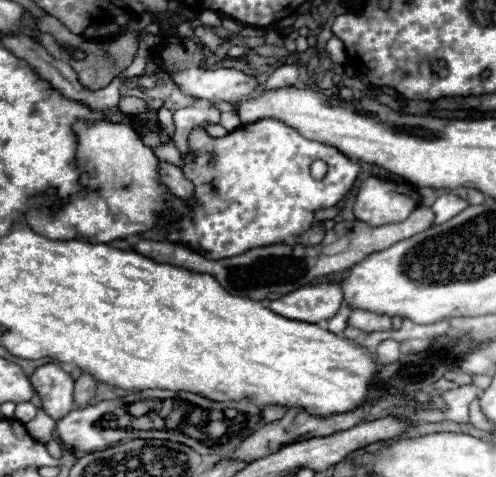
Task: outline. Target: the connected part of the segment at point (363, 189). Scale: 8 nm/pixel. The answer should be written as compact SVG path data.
M377 176L363 180L353 208L355 218L367 222L369 226L403 222L417 208L417 200L393 192L393 186L411 186L411 184L381 180Z

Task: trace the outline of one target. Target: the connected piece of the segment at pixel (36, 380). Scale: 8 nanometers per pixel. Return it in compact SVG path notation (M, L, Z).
M57 362L39 366L31 374L31 384L43 402L43 410L61 420L73 408L73 378Z

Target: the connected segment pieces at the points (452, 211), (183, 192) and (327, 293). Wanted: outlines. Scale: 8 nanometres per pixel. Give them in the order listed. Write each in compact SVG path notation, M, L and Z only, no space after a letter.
M441 194L431 206L431 210L435 214L435 222L433 224L443 224L443 222L451 220L453 216L457 216L467 206L469 206L469 200L457 196L457 194Z
M159 162L159 178L181 200L193 198L193 184L183 176L179 166L173 166L169 162Z
M325 280L297 288L277 300L269 300L267 308L289 320L307 320L321 324L331 320L343 304L343 288L339 280Z

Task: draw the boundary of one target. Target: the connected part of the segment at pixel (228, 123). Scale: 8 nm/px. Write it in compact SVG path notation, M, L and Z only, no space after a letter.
M225 110L221 114L220 124L228 131L231 132L241 124L241 120L237 118L237 114L235 114L235 110Z

